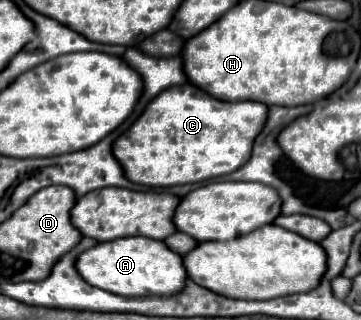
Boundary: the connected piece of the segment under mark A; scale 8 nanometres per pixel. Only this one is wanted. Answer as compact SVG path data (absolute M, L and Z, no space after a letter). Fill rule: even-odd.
M139 236L97 244L95 248L89 248L83 254L79 254L75 266L79 274L87 278L87 282L93 284L95 288L103 288L111 294L129 298L151 294L175 294L183 290L183 282L187 282L189 278L181 254L167 250L165 242L155 242Z

